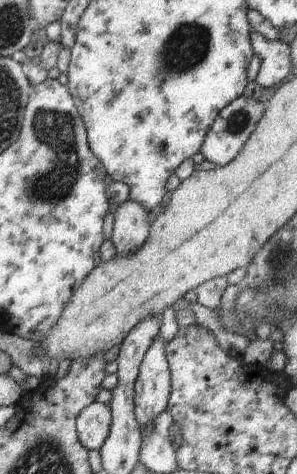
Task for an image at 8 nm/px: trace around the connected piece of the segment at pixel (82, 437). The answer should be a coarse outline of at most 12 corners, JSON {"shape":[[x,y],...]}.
{"shape":[[88,405],[75,420],[77,437],[88,451],[108,438],[111,410]]}

